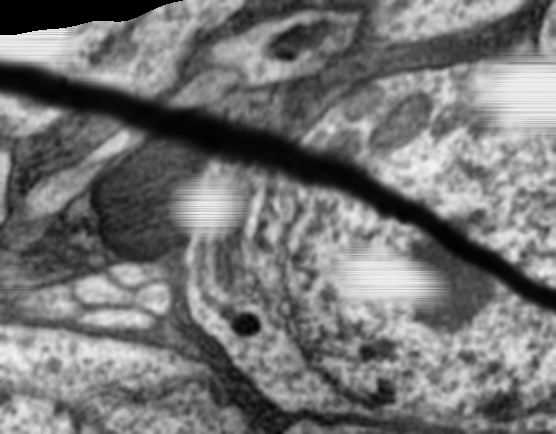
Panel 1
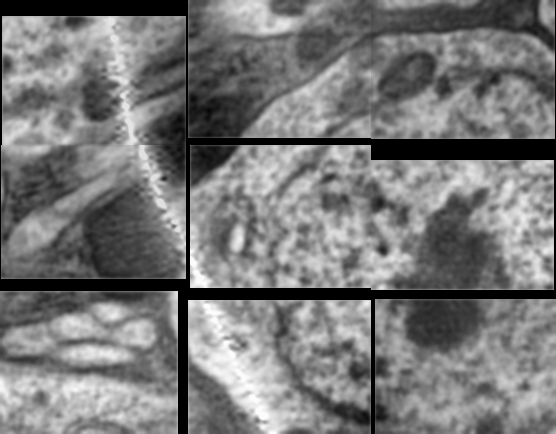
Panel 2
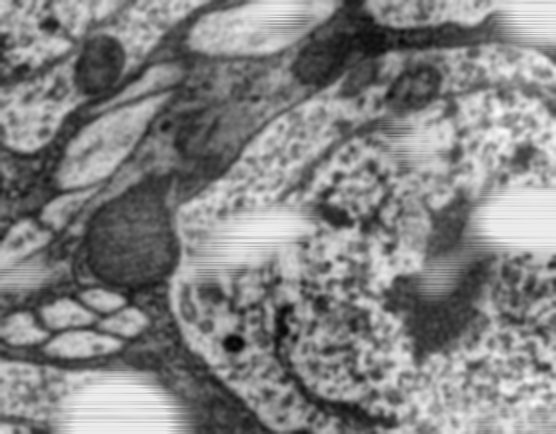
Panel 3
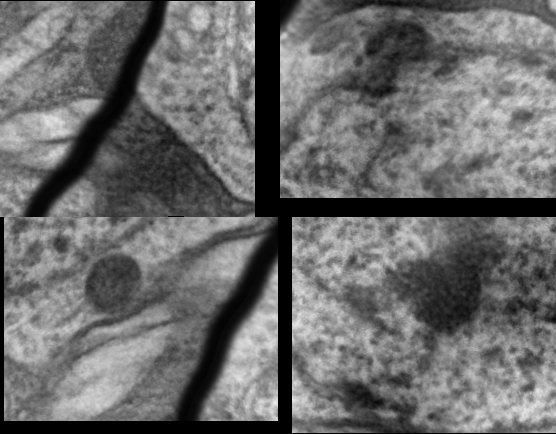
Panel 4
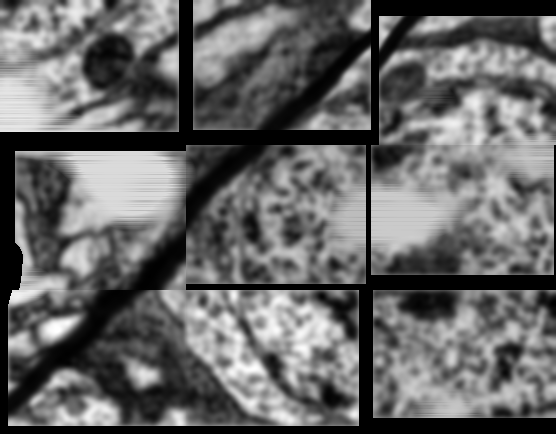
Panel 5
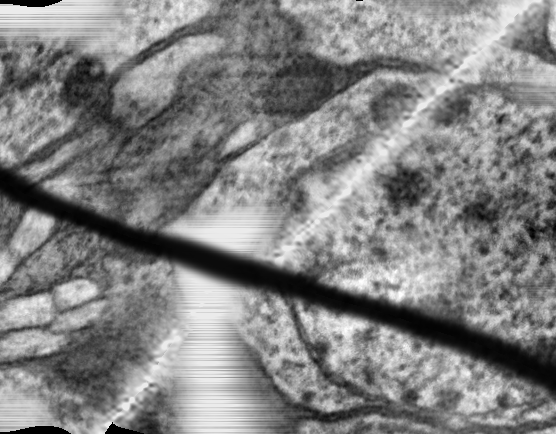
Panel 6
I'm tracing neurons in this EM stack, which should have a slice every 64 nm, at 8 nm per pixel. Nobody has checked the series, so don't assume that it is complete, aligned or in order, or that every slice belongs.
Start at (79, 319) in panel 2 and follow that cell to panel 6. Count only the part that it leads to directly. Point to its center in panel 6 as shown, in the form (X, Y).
(31, 311)

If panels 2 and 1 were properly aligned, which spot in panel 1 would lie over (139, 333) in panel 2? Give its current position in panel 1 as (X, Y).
(152, 298)

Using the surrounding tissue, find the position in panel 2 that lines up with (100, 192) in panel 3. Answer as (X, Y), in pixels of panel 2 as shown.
(105, 192)

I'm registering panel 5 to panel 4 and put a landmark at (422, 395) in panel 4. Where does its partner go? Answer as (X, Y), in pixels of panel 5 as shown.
(403, 385)

